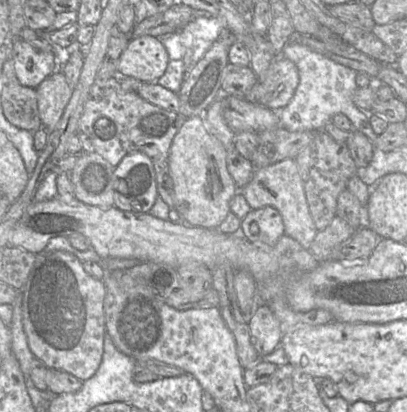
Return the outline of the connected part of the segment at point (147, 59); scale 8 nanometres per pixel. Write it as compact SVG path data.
M149 35L133 38L120 56L117 76L156 82L164 74L169 61L160 38Z

